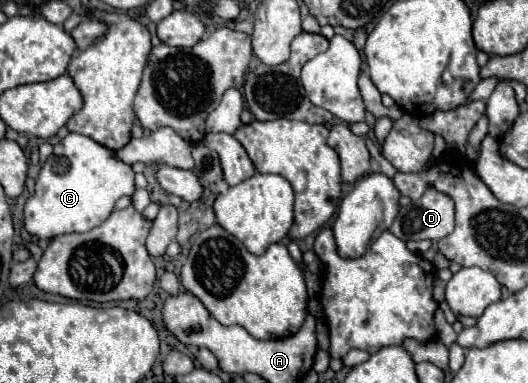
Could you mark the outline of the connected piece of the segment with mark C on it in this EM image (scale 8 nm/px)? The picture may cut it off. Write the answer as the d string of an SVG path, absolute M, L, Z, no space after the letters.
M69 133L53 147L51 157L41 167L35 191L23 207L23 225L31 235L45 241L67 233L87 233L113 213L119 197L133 195L133 177L131 165L121 163L113 151L81 133Z

